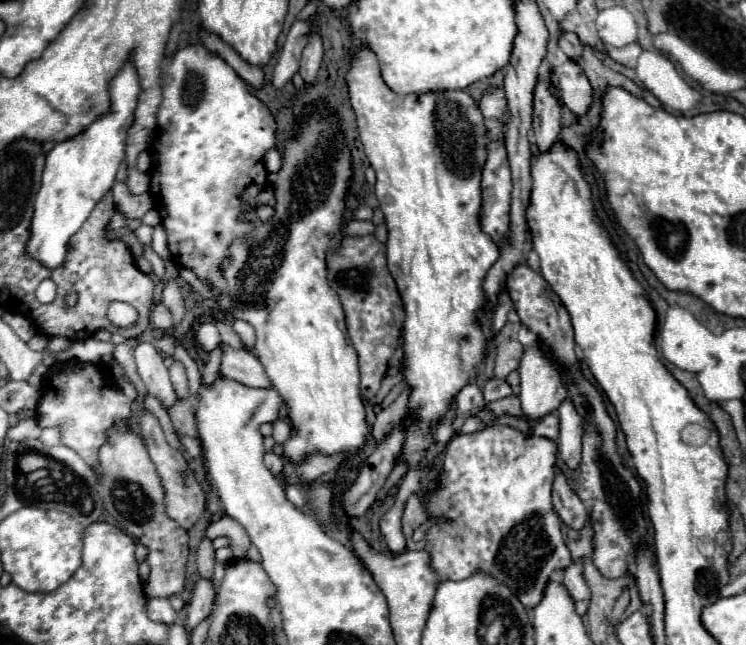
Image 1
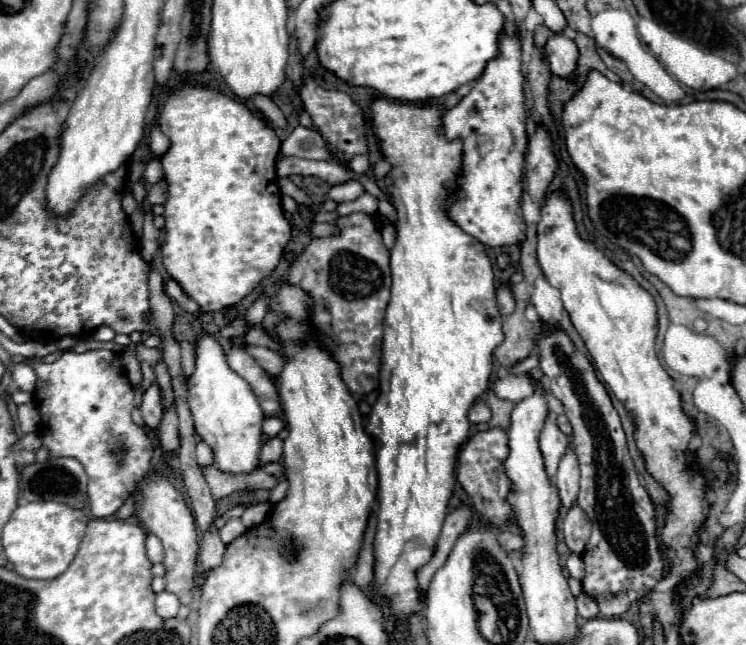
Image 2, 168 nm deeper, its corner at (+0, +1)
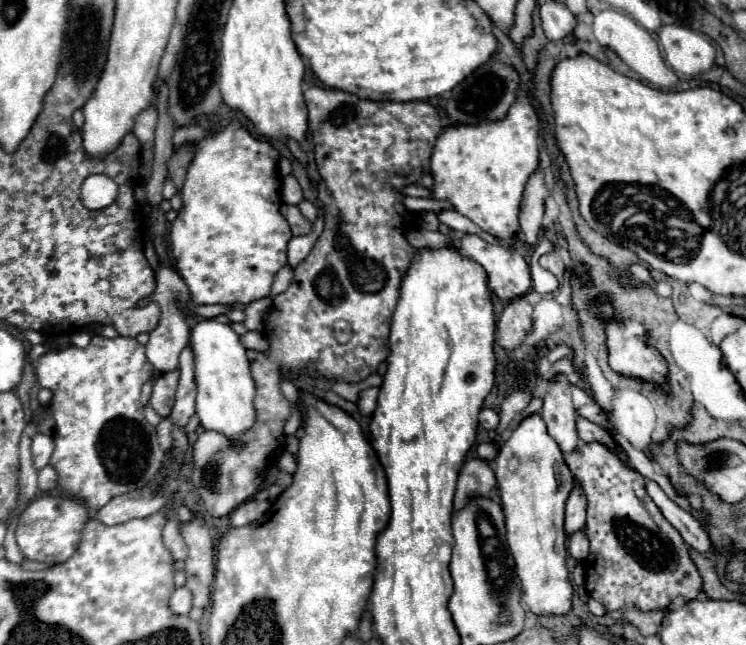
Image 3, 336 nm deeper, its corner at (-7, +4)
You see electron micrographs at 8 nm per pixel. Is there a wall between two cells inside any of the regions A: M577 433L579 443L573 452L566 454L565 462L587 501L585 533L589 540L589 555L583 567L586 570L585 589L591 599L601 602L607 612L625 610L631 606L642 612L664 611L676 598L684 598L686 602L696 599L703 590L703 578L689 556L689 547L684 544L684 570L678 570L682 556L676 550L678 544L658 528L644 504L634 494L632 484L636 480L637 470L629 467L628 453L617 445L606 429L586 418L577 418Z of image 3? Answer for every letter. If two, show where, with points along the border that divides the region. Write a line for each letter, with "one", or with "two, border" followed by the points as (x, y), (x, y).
A: two, border (579, 441), (598, 441), (628, 465)

